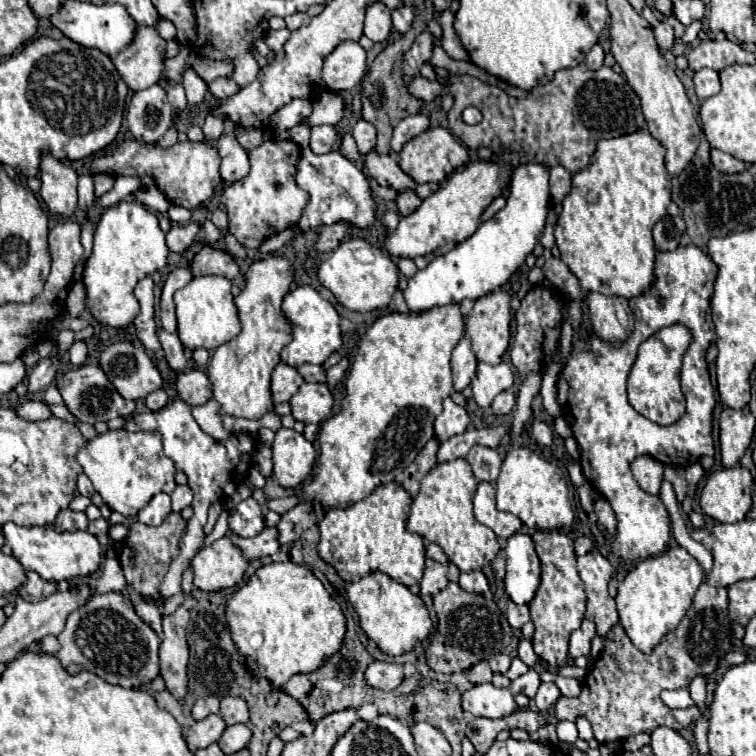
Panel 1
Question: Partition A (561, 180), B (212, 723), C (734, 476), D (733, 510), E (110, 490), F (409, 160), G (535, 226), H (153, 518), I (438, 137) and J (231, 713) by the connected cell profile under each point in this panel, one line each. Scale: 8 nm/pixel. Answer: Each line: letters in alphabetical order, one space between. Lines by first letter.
A
B
C D
E
F I
G
H
J

